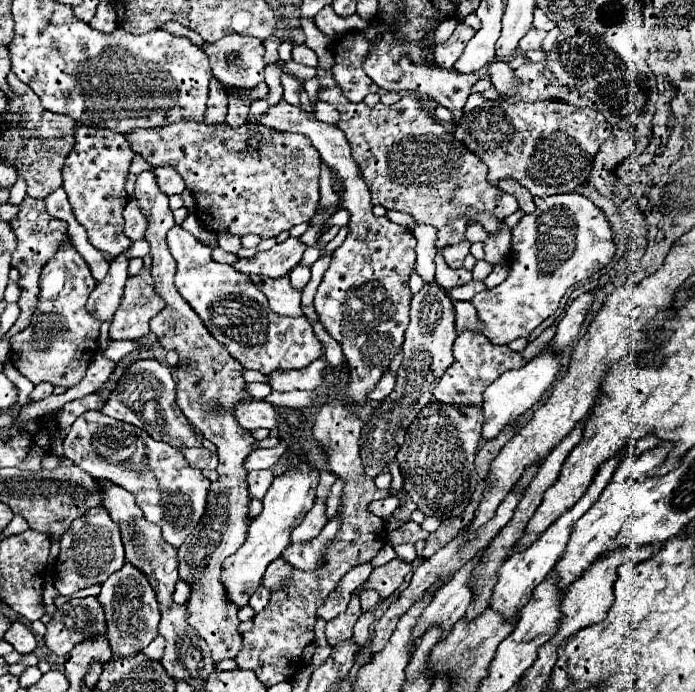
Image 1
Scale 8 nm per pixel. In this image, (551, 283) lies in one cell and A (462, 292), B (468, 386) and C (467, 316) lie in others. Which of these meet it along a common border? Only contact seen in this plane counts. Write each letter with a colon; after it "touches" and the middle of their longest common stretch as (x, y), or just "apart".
A: touches (477, 293)
B: touches (491, 341)
C: touches (477, 315)

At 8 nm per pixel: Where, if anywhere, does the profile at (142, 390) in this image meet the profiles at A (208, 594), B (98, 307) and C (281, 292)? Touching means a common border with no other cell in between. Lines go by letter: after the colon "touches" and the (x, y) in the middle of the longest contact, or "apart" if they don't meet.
A: touches (182, 410)
B: apart
C: apart

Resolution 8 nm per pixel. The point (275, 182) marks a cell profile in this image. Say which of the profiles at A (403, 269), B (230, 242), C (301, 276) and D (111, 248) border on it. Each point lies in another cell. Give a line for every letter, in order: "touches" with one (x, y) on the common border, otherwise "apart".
A: touches (298, 133)
B: touches (230, 233)
C: apart
D: touches (128, 143)

